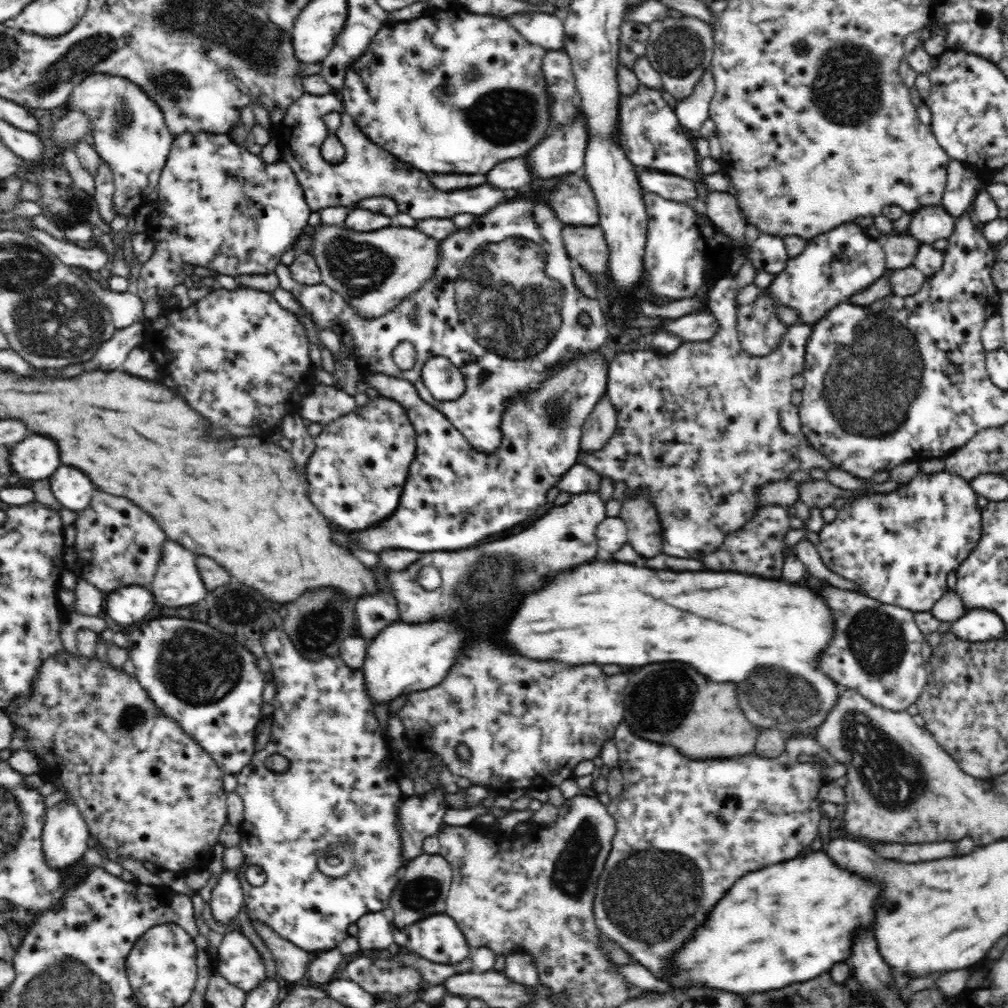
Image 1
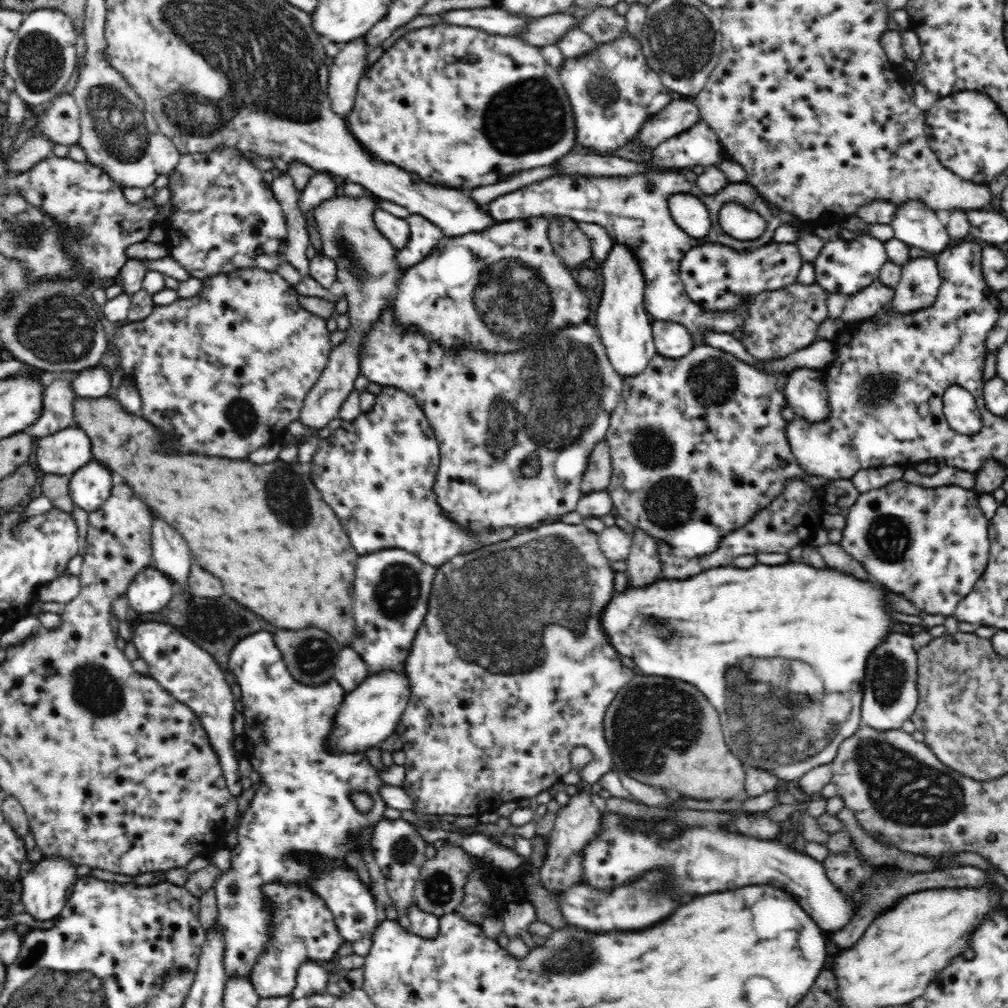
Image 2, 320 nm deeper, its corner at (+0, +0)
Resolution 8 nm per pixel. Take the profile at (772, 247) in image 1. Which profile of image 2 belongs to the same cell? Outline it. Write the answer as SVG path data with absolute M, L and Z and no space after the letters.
M774 240L765 246L744 254L734 253L722 244L704 244L684 254L680 266L680 279L690 299L700 304L708 313L736 311L740 300L750 298L764 290L778 290L797 283L800 267L804 265L796 244L780 243Z

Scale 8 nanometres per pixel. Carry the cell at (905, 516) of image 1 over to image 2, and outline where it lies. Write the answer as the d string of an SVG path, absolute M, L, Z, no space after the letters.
M894 480L882 486L882 488L872 489L868 492L860 493L856 502L849 507L849 514L846 517L846 527L843 528L843 537L839 543L840 547L853 559L860 561L864 570L868 574L878 580L880 584L884 584L886 588L890 588L892 592L898 592L906 600L915 604L924 614L942 614L942 616L954 616L956 606L964 596L968 596L972 592L976 581L984 574L990 556L990 541L987 531L988 520L984 517L982 509L980 509L979 500L981 495L973 489L962 488L956 485L942 486L938 488L926 488L922 485L912 484L908 481Z

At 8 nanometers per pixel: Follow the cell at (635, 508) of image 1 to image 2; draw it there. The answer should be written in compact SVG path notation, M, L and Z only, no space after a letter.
M635 528L632 537L632 548L628 558L626 576L630 586L642 588L656 580L660 580L660 558L658 558L658 544L647 532Z

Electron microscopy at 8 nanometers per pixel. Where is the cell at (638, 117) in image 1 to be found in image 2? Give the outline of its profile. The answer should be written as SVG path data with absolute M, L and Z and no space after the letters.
M626 27L613 42L598 43L592 52L565 59L559 77L572 105L577 149L586 148L599 155L636 140L644 123L673 100L660 76L648 66L639 39Z

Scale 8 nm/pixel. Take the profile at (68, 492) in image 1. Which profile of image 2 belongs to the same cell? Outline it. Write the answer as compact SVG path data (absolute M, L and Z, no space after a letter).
M88 462L71 475L68 494L74 504L87 512L94 512L110 496L110 470L100 462Z

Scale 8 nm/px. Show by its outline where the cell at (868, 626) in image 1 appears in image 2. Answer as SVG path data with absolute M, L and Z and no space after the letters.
M890 634L886 642L872 652L866 668L864 680L864 700L862 700L861 720L864 725L874 730L892 730L902 728L904 722L911 718L918 704L917 660L918 648L912 636L906 634Z

